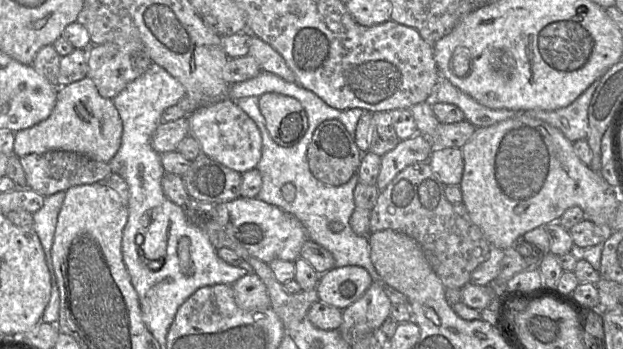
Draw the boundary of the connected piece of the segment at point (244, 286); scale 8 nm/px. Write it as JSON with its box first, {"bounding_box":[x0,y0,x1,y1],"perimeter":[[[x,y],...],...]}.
{"bounding_box":[232,274,270,311],"perimeter":[[[257,274],[245,275],[237,280],[232,288],[235,302],[239,308],[254,311],[270,307],[267,288]]]}

